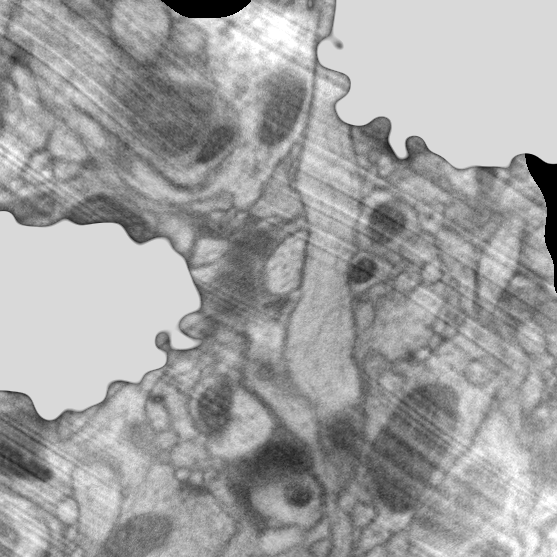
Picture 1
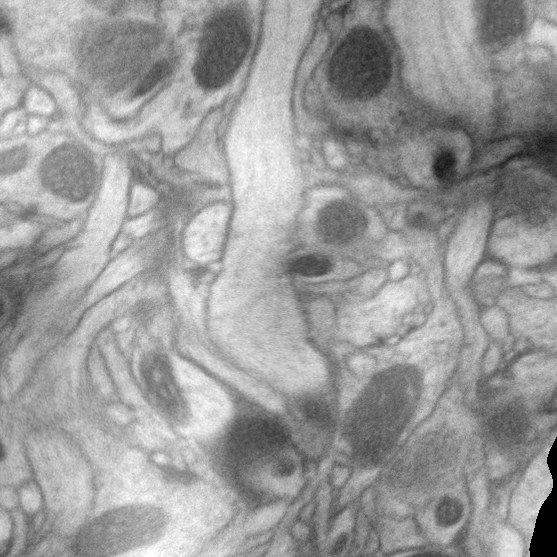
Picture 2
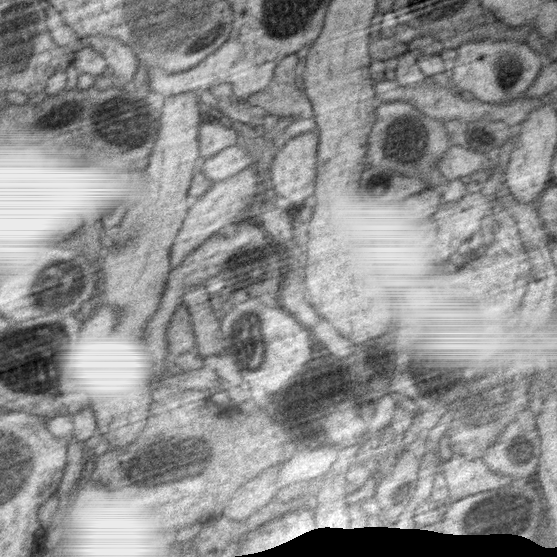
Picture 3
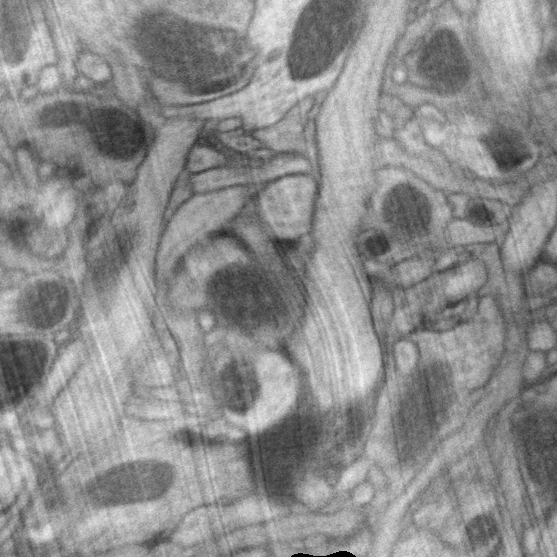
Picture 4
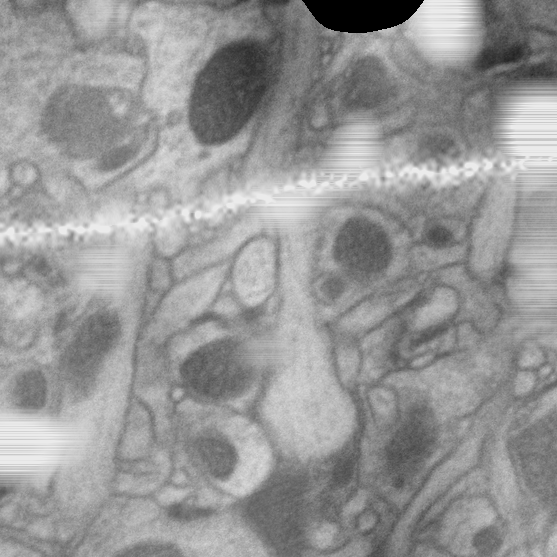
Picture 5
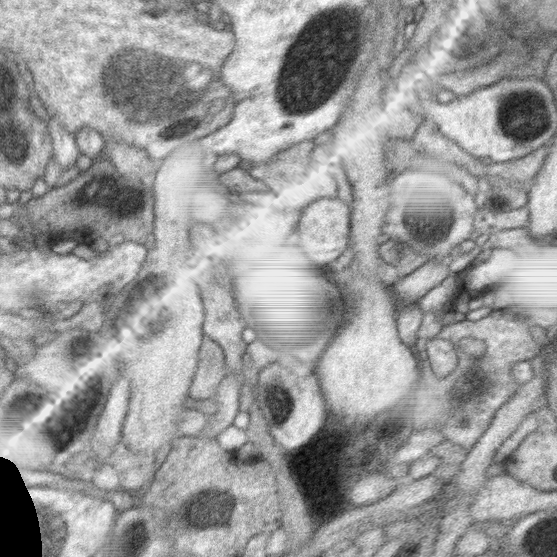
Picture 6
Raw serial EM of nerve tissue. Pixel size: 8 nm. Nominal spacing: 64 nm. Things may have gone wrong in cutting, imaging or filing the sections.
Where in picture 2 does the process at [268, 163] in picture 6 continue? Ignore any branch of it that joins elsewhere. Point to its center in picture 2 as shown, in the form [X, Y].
[205, 158]

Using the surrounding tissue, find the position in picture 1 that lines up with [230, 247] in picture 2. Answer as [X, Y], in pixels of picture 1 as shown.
[307, 271]

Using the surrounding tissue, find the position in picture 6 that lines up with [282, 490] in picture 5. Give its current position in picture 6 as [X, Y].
[325, 445]

